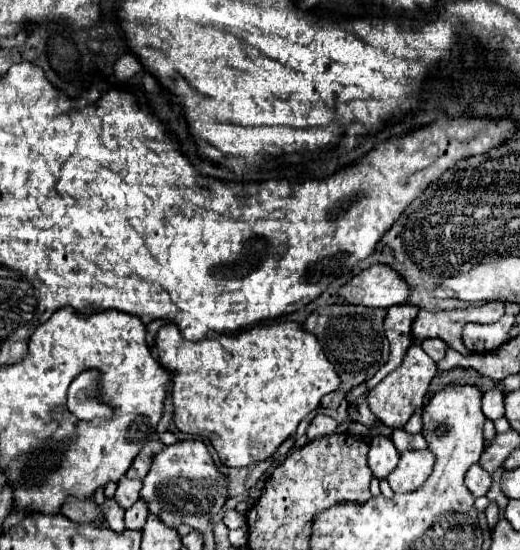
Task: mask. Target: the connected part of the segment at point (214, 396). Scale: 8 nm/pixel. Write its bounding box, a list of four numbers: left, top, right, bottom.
[156,322,340,468]

